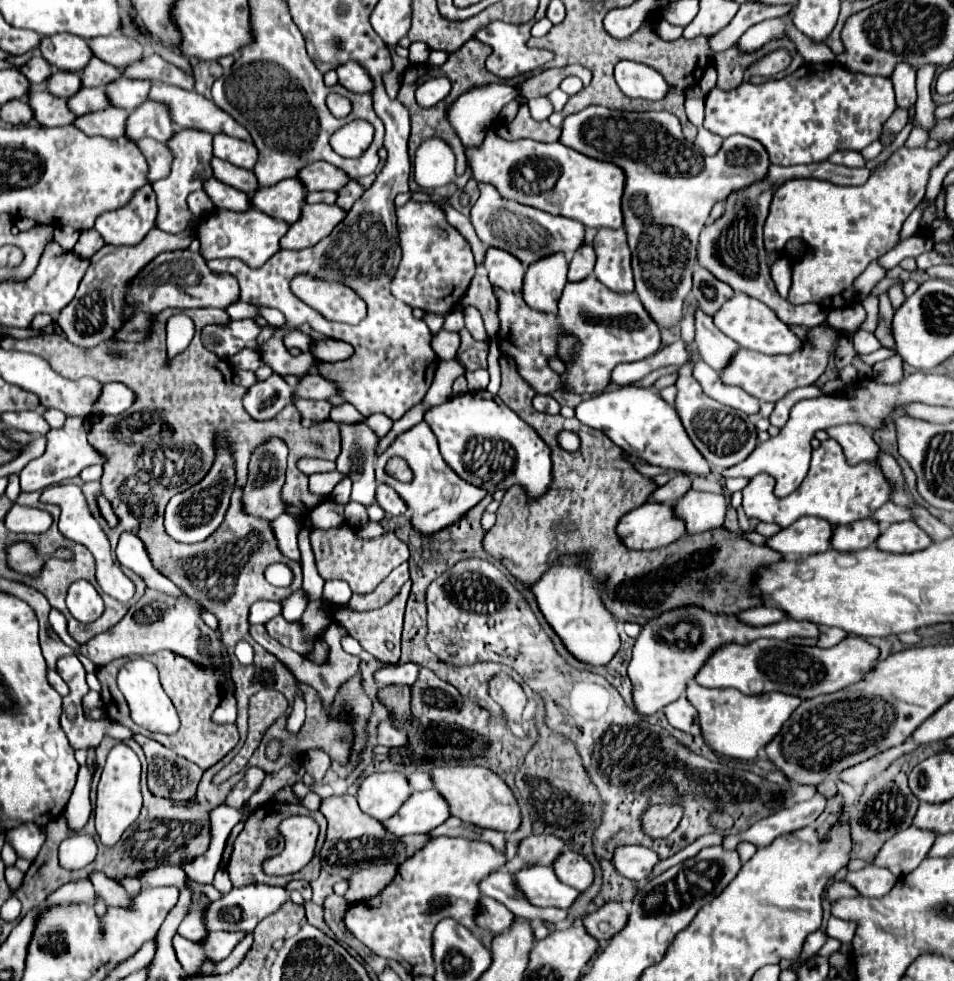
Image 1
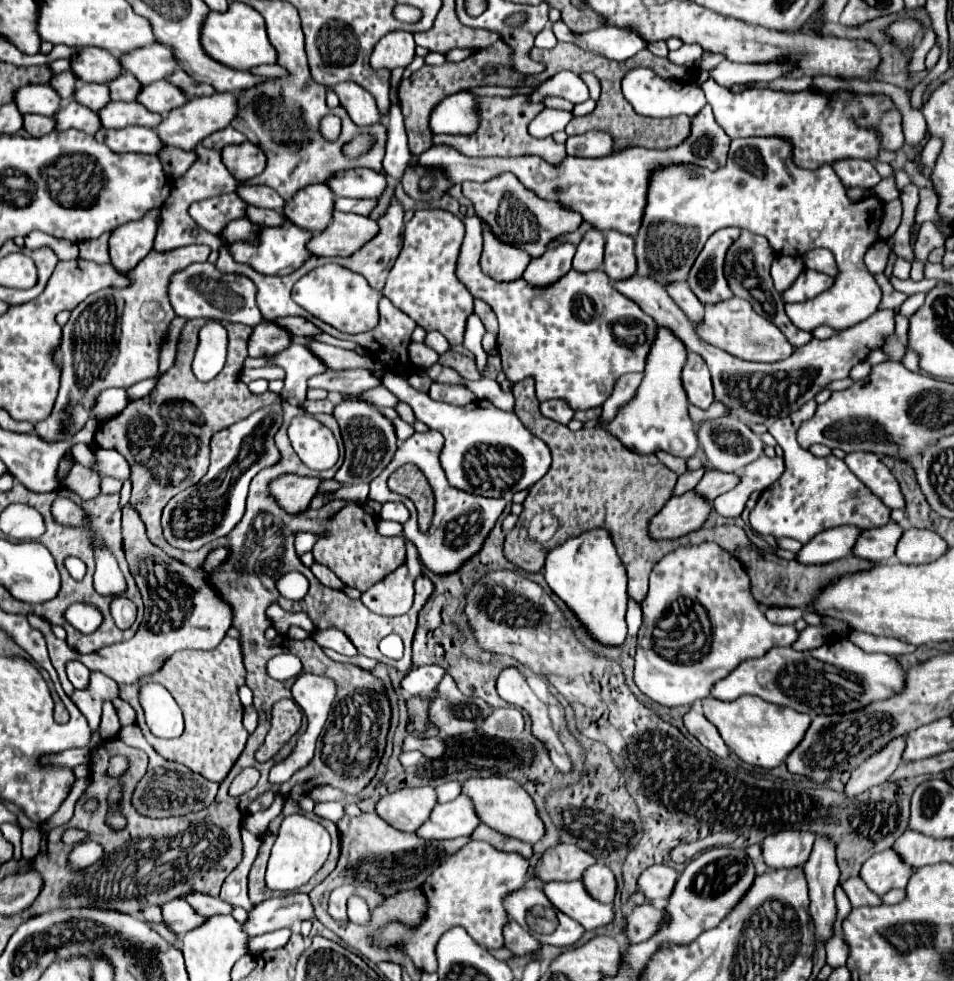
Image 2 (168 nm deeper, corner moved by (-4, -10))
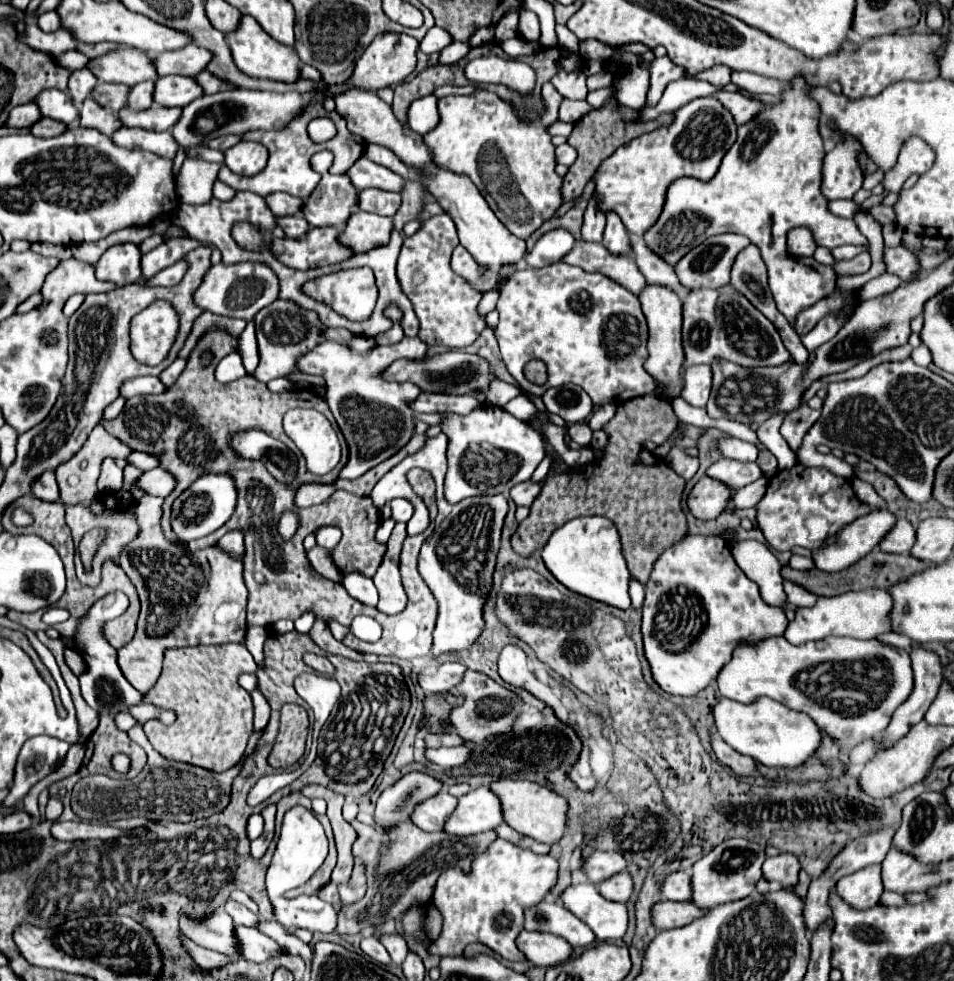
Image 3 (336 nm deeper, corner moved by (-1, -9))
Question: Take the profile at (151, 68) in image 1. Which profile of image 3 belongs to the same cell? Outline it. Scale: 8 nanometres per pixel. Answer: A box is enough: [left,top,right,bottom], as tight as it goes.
[193,71,231,95]

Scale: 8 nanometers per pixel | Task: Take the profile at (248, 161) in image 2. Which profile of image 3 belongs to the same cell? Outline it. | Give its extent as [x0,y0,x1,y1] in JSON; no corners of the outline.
[225,141,267,175]

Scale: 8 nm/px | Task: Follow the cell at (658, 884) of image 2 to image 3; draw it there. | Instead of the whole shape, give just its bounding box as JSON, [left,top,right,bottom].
[659,871,691,901]

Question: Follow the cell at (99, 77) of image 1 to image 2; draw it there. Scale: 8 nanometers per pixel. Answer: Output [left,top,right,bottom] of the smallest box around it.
[108,72,142,102]

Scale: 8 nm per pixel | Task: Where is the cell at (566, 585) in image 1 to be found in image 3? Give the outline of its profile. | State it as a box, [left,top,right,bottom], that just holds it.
[541,517,629,609]

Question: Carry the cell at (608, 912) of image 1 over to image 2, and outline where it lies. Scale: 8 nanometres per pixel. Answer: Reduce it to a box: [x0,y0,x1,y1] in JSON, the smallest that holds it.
[628,904,666,942]

